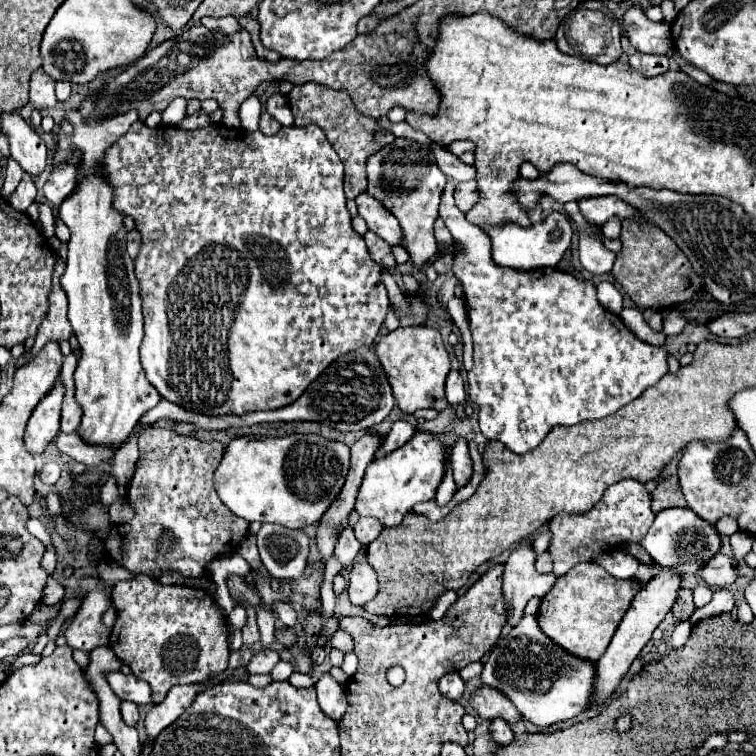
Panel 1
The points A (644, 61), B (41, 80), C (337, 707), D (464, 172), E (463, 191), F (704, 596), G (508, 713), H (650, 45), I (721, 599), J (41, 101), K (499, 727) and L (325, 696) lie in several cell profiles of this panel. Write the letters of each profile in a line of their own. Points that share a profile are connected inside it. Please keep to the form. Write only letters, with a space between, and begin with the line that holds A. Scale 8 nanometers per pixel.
A
B J
C L
D
E
F
G
H
I
K

